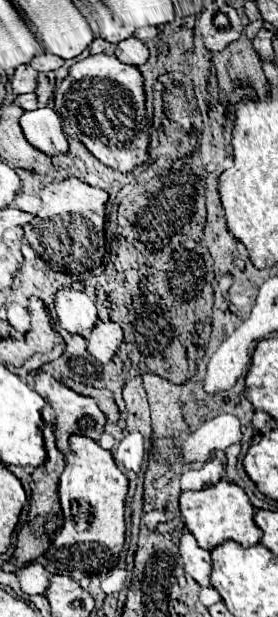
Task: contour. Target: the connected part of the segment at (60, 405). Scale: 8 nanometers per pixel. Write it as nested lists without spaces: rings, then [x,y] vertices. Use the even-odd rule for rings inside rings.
[[[37,372],[35,374],[35,392],[39,392],[45,400],[45,408],[41,411],[43,420],[53,428],[55,438],[57,438],[57,448],[69,456],[69,436],[71,434],[81,434],[93,440],[99,440],[103,426],[105,426],[105,414],[99,410],[93,398],[79,396],[61,382],[57,382],[51,374],[47,372]]]

